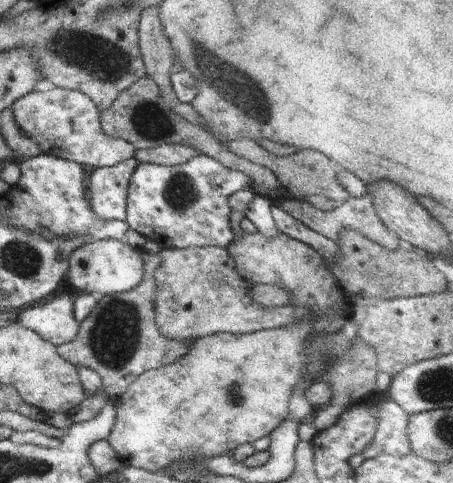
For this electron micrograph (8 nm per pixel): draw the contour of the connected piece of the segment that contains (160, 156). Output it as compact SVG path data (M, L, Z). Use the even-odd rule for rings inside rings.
M162 144L147 150L139 149L136 151L135 160L138 164L173 166L183 164L198 154L198 150L188 144Z

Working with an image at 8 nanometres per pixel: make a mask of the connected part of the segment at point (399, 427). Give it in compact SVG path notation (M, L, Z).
M378 392L364 398L378 414L378 426L374 438L360 452L364 459L370 459L380 454L390 456L407 456L411 453L408 441L409 416L393 402L386 394Z

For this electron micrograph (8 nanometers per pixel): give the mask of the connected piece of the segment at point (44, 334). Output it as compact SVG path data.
M65 288L43 303L16 311L17 323L58 347L76 338L79 323L73 314L75 294Z

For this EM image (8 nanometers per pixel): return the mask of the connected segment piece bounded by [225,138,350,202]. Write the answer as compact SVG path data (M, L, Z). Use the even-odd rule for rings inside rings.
M236 138L236 140L225 142L225 144L226 148L230 148L230 152L246 158L249 162L268 168L281 184L285 198L304 200L307 195L320 195L327 200L336 202L346 202L350 198L350 194L340 186L338 178L336 178L336 170L330 170L336 164L326 156L322 156L320 152L300 149L292 156L277 157L276 154L260 147L258 141L250 139Z

